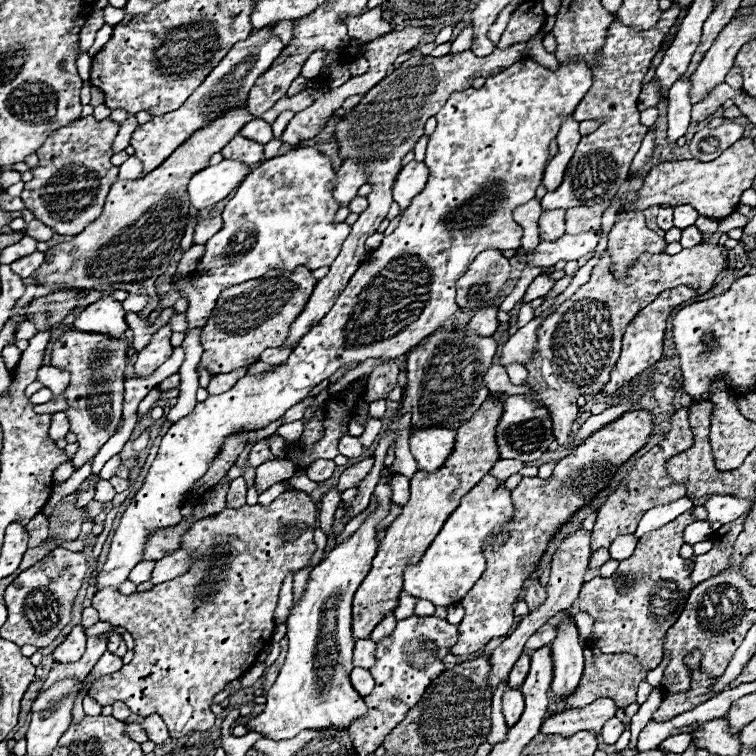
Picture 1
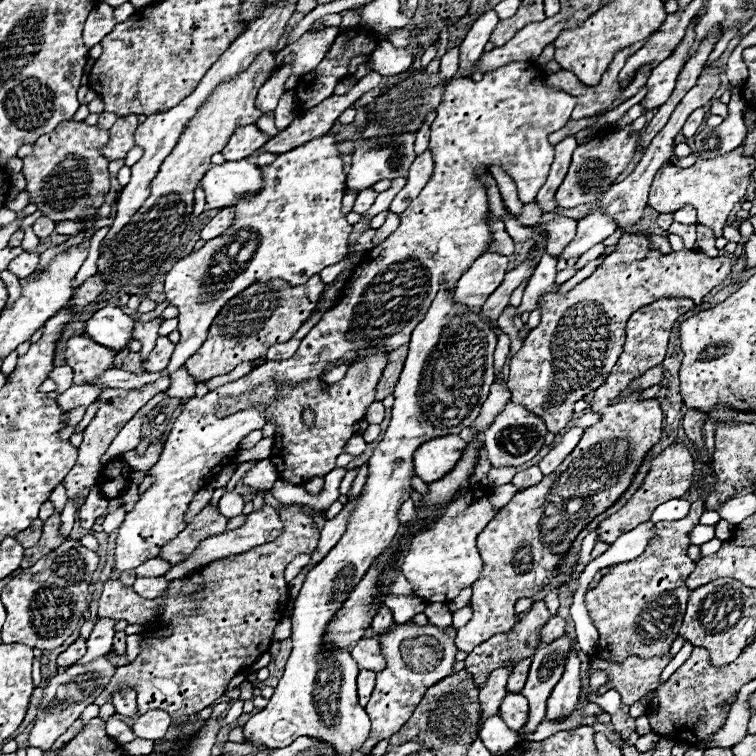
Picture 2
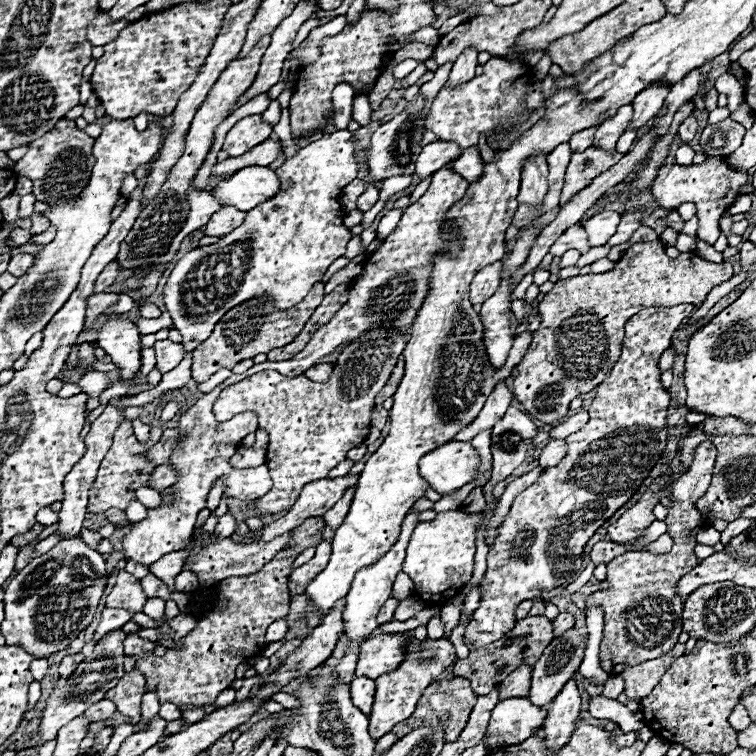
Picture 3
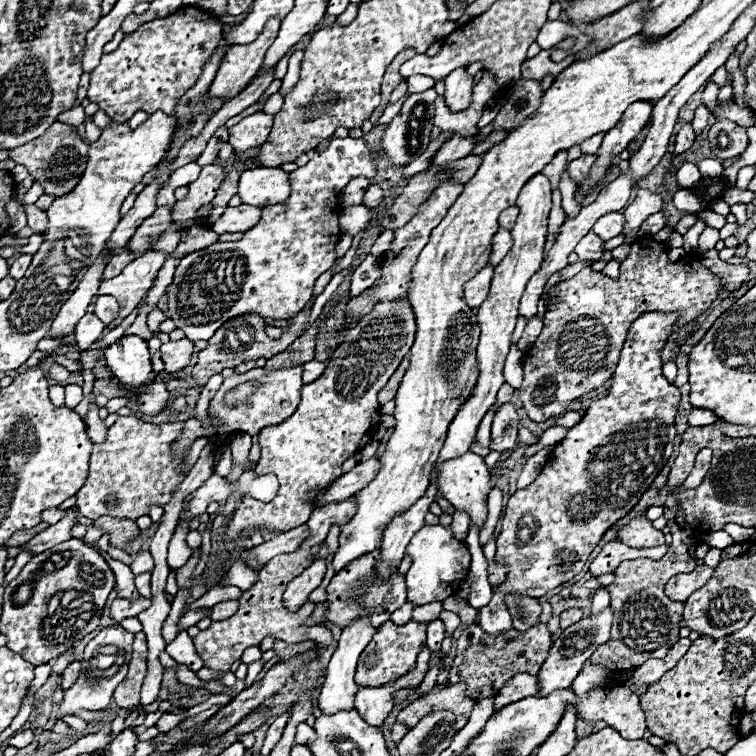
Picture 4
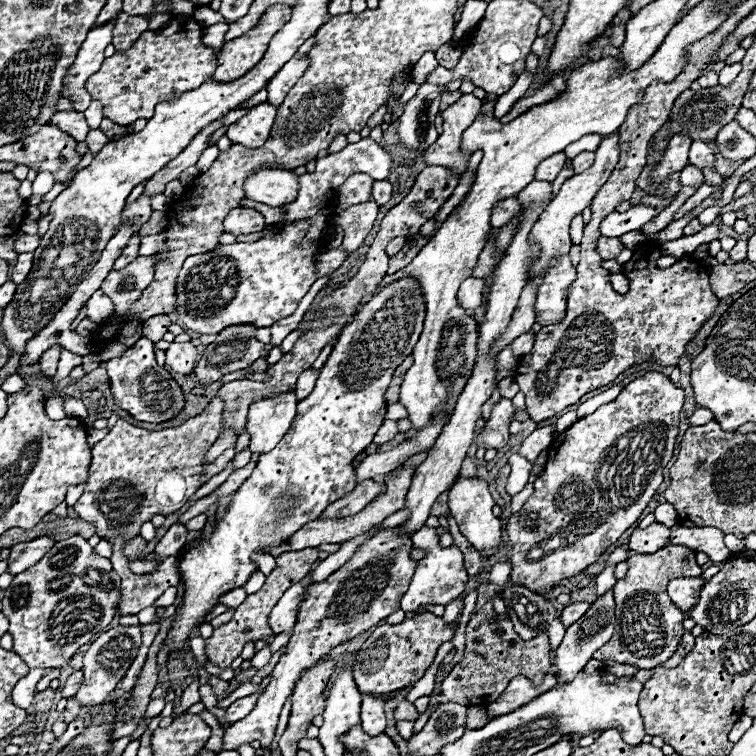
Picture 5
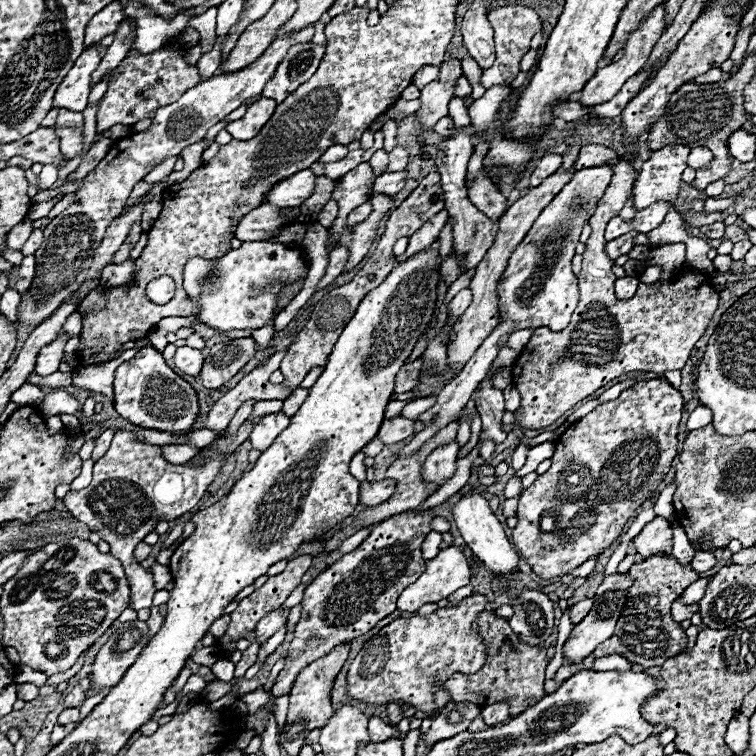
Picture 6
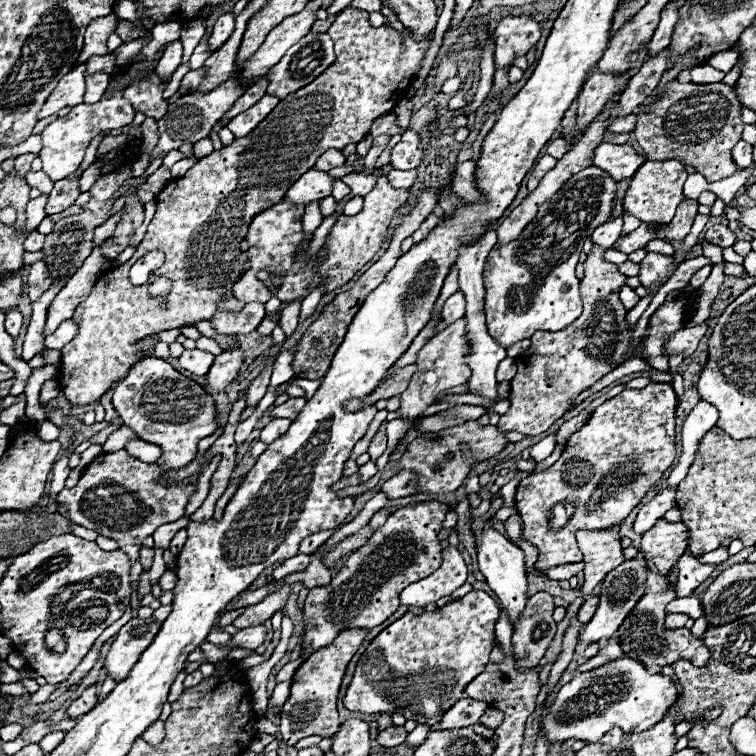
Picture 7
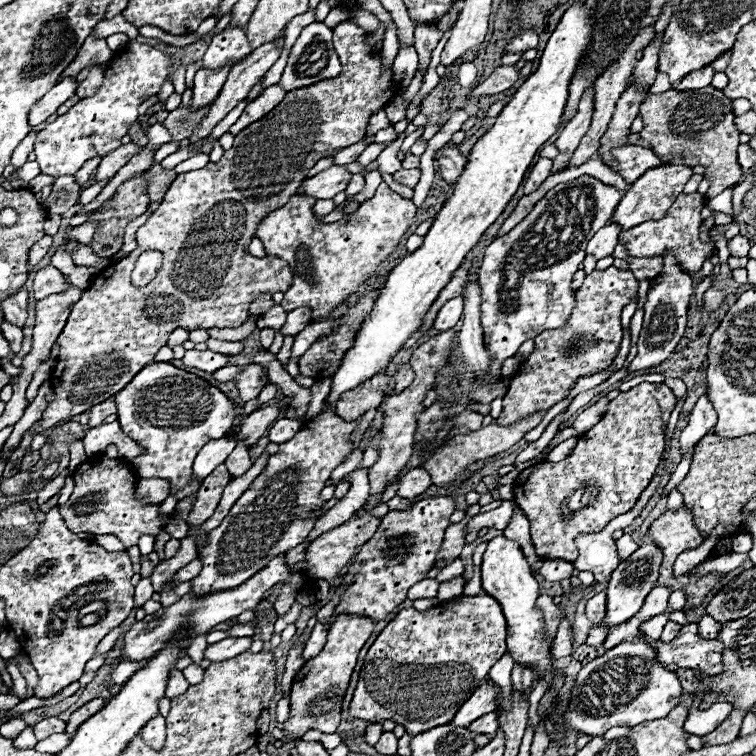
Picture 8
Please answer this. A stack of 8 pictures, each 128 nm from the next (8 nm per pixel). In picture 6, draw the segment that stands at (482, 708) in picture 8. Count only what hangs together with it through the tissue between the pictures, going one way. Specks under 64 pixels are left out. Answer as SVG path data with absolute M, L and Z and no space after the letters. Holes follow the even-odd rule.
M448 702L434 718L430 730L422 736L426 746L432 746L440 740L446 740L464 732L468 724L474 720L474 716L478 716L478 712L480 712L480 706L472 702Z

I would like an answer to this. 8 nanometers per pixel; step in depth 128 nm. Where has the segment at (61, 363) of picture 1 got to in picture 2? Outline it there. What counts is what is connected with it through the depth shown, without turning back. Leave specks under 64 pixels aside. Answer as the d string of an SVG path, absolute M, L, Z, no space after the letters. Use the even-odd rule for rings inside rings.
M72 336L66 342L66 366L74 370L74 384L92 384L114 364L116 352L88 336ZM160 378L156 382L150 383L144 388L138 390L124 390L121 388L104 388L100 392L100 396L96 398L98 402L98 412L96 416L92 418L92 422L86 426L84 430L84 440L82 440L82 446L78 448L80 454L78 454L78 460L76 460L76 466L68 472L68 476L64 478L64 486L66 486L66 492L68 492L68 498L78 498L78 506L82 506L84 498L88 496L88 490L92 486L96 486L96 480L98 480L98 474L102 470L102 462L100 458L104 456L104 452L108 450L108 446L112 444L112 440L116 438L116 434L124 428L124 424L144 406L152 397L160 392L164 392L164 388L170 386L170 378Z

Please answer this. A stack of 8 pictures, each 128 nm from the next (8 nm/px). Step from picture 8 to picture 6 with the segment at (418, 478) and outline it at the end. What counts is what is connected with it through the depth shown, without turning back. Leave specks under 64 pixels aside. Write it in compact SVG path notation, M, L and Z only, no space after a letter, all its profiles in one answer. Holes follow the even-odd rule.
M364 480L360 484L360 504L364 506L380 504L380 500L386 500L386 496L392 492L394 492L394 480L380 480L380 482Z

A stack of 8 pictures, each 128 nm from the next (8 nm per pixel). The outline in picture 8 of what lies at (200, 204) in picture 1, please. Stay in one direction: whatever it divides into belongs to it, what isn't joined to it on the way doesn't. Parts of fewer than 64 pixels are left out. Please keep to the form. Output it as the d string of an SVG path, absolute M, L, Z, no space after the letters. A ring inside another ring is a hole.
M332 166L328 170L322 170L320 174L302 180L300 184L300 196L312 196L316 200L328 200L334 198L338 192L346 190L350 182L350 172L344 166Z

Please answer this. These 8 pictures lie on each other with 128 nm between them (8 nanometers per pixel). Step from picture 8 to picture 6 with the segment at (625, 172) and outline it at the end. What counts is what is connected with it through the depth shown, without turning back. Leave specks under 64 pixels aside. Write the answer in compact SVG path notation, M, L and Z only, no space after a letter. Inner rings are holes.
M602 144L582 146L582 150L580 150L580 154L578 154L578 160L576 160L576 170L580 170L580 168L590 168L590 166L600 166L600 164L604 164L604 162L616 164L616 156L618 156L616 150L606 148L606 146L602 146Z

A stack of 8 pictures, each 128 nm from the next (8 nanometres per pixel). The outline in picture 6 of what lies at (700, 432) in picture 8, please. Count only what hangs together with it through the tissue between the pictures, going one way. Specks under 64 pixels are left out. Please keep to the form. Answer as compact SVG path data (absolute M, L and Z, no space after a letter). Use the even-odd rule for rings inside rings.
M702 404L690 414L690 418L688 418L688 422L686 422L686 428L688 428L688 432L690 430L694 430L694 428L702 428L702 426L706 426L706 424L710 424L712 422L712 410L710 408L704 408ZM674 482L668 484L666 490L660 492L656 504L654 504L654 512L656 516L668 518L672 524L676 524L676 516L674 516L674 506L672 506L672 492L674 492Z

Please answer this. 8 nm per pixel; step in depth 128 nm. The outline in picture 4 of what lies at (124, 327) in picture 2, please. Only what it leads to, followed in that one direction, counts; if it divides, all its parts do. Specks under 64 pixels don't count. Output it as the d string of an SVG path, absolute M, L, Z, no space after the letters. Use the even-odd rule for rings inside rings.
M122 336L106 348L106 364L120 384L130 388L144 386L152 376L150 350L140 336Z

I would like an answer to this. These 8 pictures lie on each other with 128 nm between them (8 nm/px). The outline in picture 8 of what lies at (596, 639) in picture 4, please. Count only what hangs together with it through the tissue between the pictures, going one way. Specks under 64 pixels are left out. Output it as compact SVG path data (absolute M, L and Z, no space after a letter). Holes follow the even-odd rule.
M644 542L630 558L620 562L616 572L612 572L612 576L608 580L608 588L606 588L606 598L608 598L606 614L604 614L604 620L598 626L610 630L610 628L630 620L642 608L644 598L648 596L648 592L654 588L654 584L658 580L660 562L662 562L660 548L656 548L656 544L652 544L652 542Z

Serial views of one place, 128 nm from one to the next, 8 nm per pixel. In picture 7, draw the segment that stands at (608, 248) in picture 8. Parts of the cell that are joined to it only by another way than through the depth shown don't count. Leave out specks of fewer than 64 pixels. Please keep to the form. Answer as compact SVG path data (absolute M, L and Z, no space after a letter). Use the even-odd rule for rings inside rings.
M622 218L610 220L608 224L602 224L602 226L598 226L598 228L592 232L592 242L594 242L594 244L600 244L600 246L604 246L604 248L608 250L608 248L612 248L612 246L606 244L606 242L616 242L618 236L620 236L620 232L622 232Z

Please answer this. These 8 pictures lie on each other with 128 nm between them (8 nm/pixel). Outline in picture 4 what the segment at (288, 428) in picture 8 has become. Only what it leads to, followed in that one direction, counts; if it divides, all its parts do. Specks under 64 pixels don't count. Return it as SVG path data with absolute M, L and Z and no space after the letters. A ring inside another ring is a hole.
M294 366L294 368L278 368L272 372L266 372L264 368L252 368L244 374L232 374L228 378L224 378L222 386L218 388L216 396L210 402L210 414L214 414L216 418L220 418L220 424L226 426L232 434L236 432L246 432L250 436L258 436L260 428L264 428L264 424L276 424L280 420L286 420L288 416L292 416L292 412L298 407L300 402L300 384L302 384L302 366ZM244 380L260 380L264 382L258 388L258 396L252 396L250 402L246 402L244 406L238 408L228 408L222 398L224 392L228 392L228 388L234 388L236 384L244 382Z

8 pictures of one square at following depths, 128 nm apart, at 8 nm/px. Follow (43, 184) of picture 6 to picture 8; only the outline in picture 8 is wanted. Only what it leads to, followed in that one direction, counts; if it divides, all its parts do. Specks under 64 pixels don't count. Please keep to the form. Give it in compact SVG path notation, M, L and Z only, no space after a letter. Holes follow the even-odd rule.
M128 42L110 62L102 88L92 98L84 98L74 104L66 114L58 116L38 134L34 152L42 174L54 178L70 176L96 154L106 156L108 152L116 150L120 146L120 138L128 134L130 126L138 120L138 106L150 96L156 96L164 80L172 74L170 66L172 58L160 50L148 44Z

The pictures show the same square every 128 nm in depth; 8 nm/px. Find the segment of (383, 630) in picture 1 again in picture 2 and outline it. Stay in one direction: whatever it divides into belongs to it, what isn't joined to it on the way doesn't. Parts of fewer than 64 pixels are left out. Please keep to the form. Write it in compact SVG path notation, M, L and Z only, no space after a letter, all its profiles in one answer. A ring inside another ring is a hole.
M384 606L384 608L380 608L380 612L376 614L376 620L372 620L370 630L372 630L372 632L382 632L382 630L388 630L392 624L394 624L394 620L392 620L392 610Z

